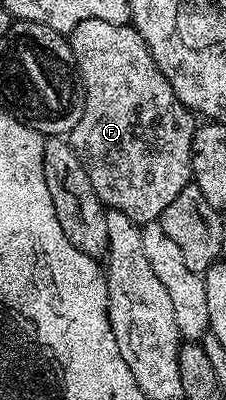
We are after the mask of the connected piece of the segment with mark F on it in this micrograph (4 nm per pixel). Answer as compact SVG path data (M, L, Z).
M88 18L88 22L80 22L71 30L68 39L78 67L78 79L82 85L82 113L80 122L76 122L74 129L68 133L70 148L76 154L76 158L80 158L88 174L88 182L92 182L92 190L96 190L96 194L102 199L107 209L124 214L133 224L139 226L153 224L162 217L165 208L172 203L172 198L176 198L176 194L180 194L180 190L184 190L184 186L191 183L190 159L192 158L192 138L196 127L195 113L182 105L176 90L172 90L168 78L164 78L160 66L156 66L144 38L129 23L113 24L112 22L100 22L100 18Z

